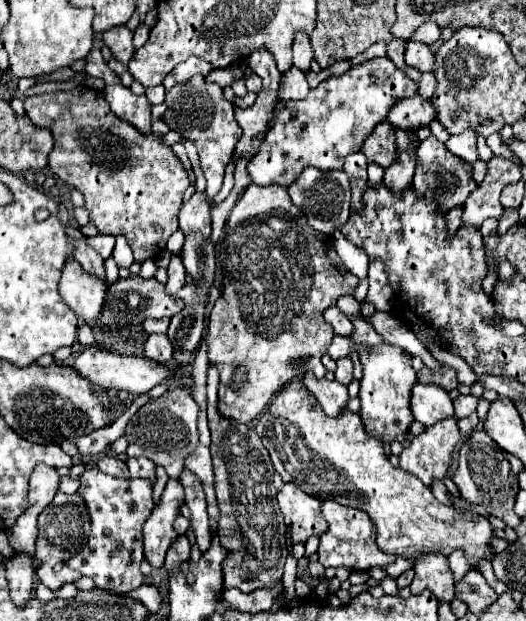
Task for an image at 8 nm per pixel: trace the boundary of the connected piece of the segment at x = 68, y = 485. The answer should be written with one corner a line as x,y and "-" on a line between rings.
64,476
60,482
60,492
64,492
64,494
74,494
74,492
78,492
78,488
80,488
80,476
78,478

